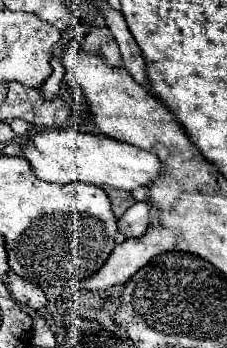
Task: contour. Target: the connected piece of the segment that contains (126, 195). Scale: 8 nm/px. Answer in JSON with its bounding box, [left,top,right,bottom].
[105,187,135,219]

